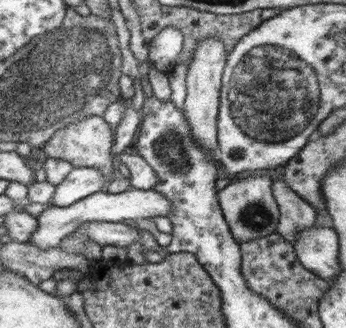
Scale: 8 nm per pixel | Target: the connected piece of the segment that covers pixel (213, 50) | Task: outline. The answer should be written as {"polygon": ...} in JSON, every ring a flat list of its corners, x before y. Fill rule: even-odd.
{"polygon":[[204,37,198,41,191,61,187,64,186,98,184,114,196,142,211,153,218,154,218,111,220,102,221,78,227,59,223,40,218,37]]}

